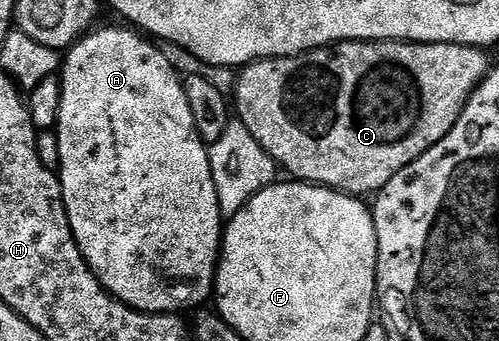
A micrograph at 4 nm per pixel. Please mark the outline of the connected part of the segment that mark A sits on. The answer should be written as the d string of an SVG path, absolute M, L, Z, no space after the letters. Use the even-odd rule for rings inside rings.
M99 27L97 30L87 32L73 48L65 53L61 61L62 100L58 111L56 133L58 132L58 164L62 167L62 172L60 171L62 204L66 208L66 217L80 254L94 271L95 278L115 300L121 300L138 312L178 314L181 313L181 308L197 309L202 306L197 304L202 304L205 300L207 303L211 299L214 291L214 275L218 273L218 257L222 250L224 213L218 204L218 191L212 178L210 150L200 138L196 130L196 122L192 122L192 110L188 106L183 81L180 76L178 80L169 58L157 48L159 47L157 43L151 42L145 35L129 27L121 27Z

